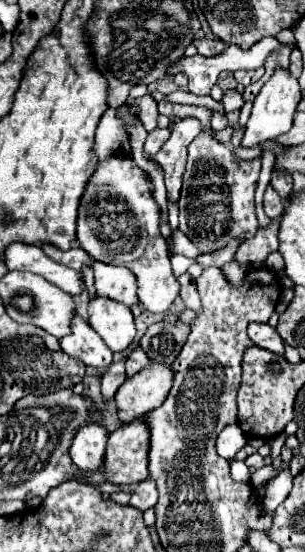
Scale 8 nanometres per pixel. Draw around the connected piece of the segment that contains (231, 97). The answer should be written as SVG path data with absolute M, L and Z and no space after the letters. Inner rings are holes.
M228 90L226 93L224 93L221 104L226 112L231 112L243 107L244 102L239 92L235 90Z

